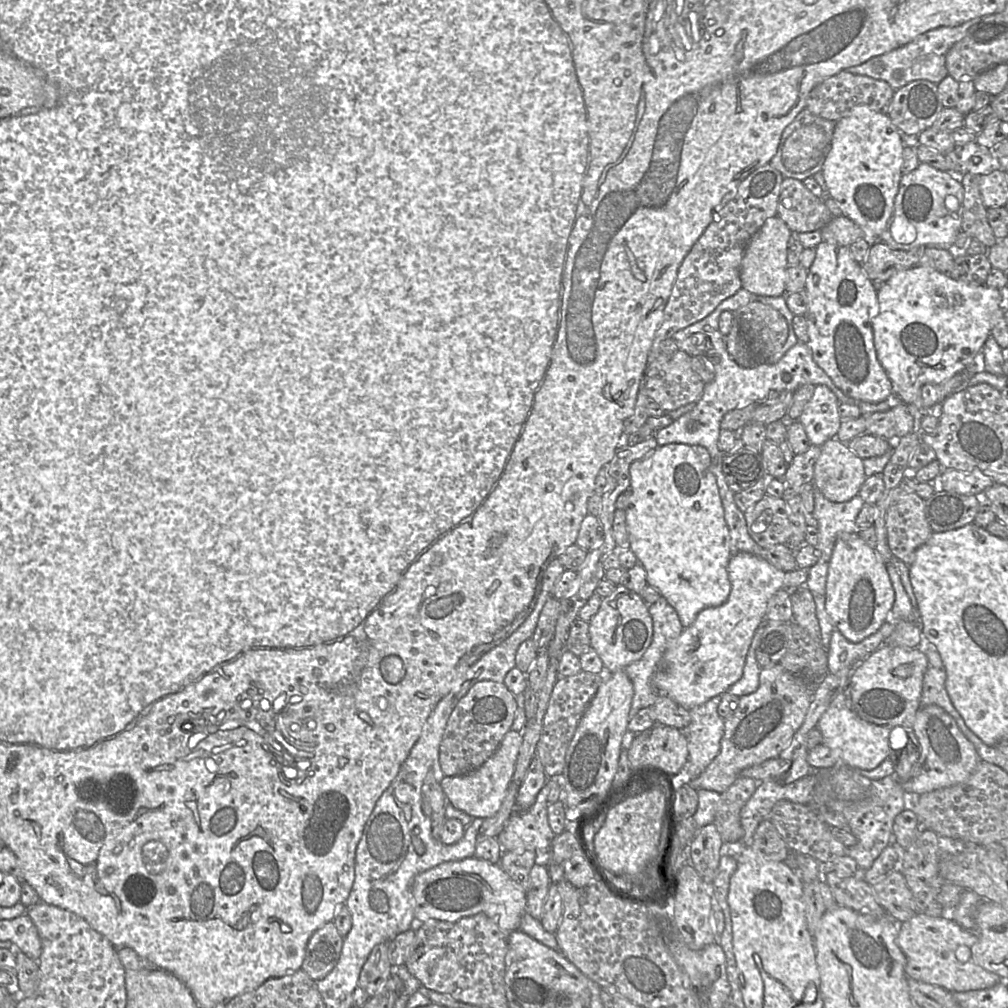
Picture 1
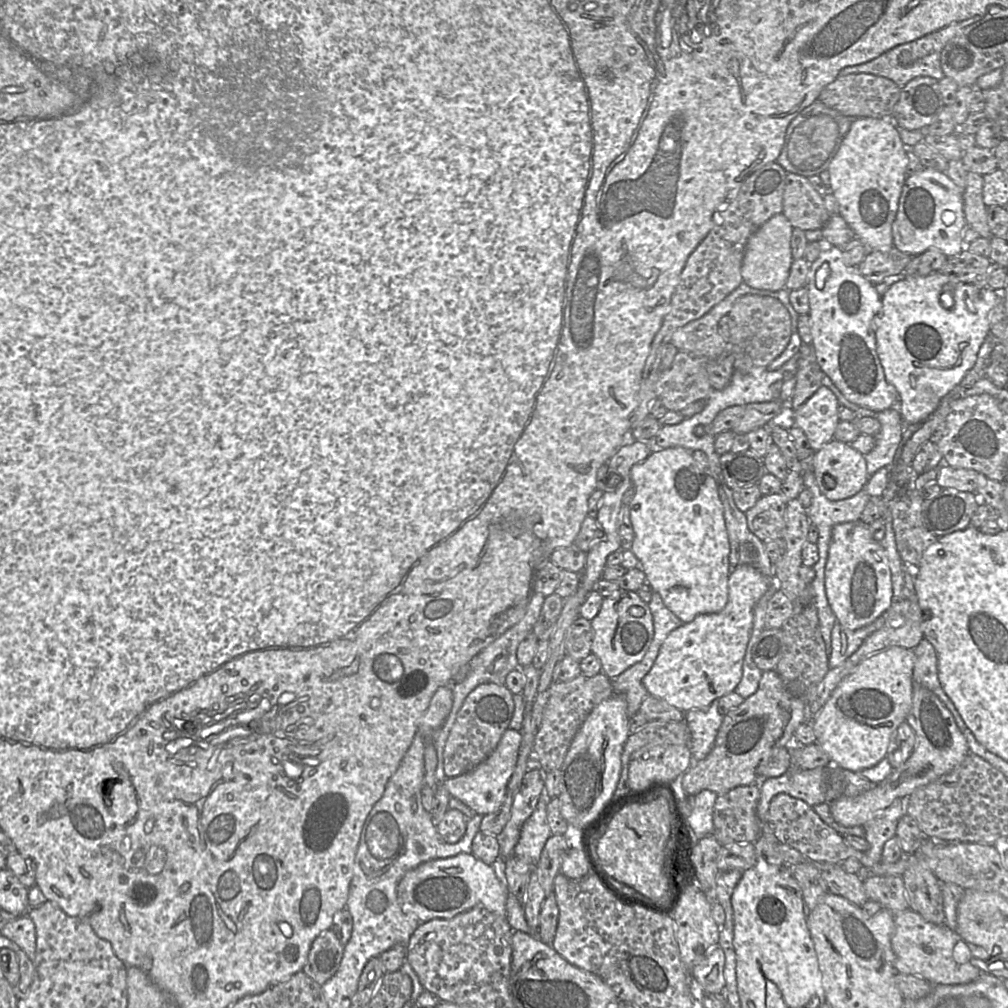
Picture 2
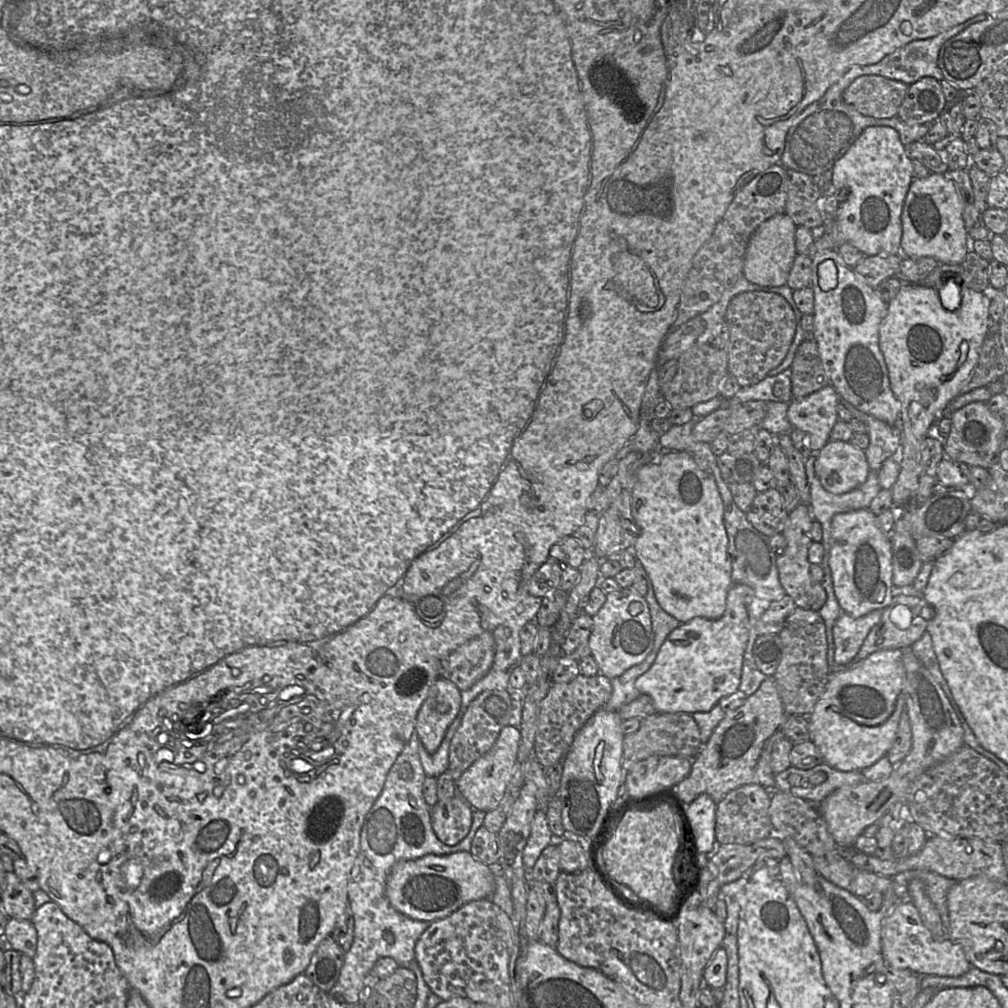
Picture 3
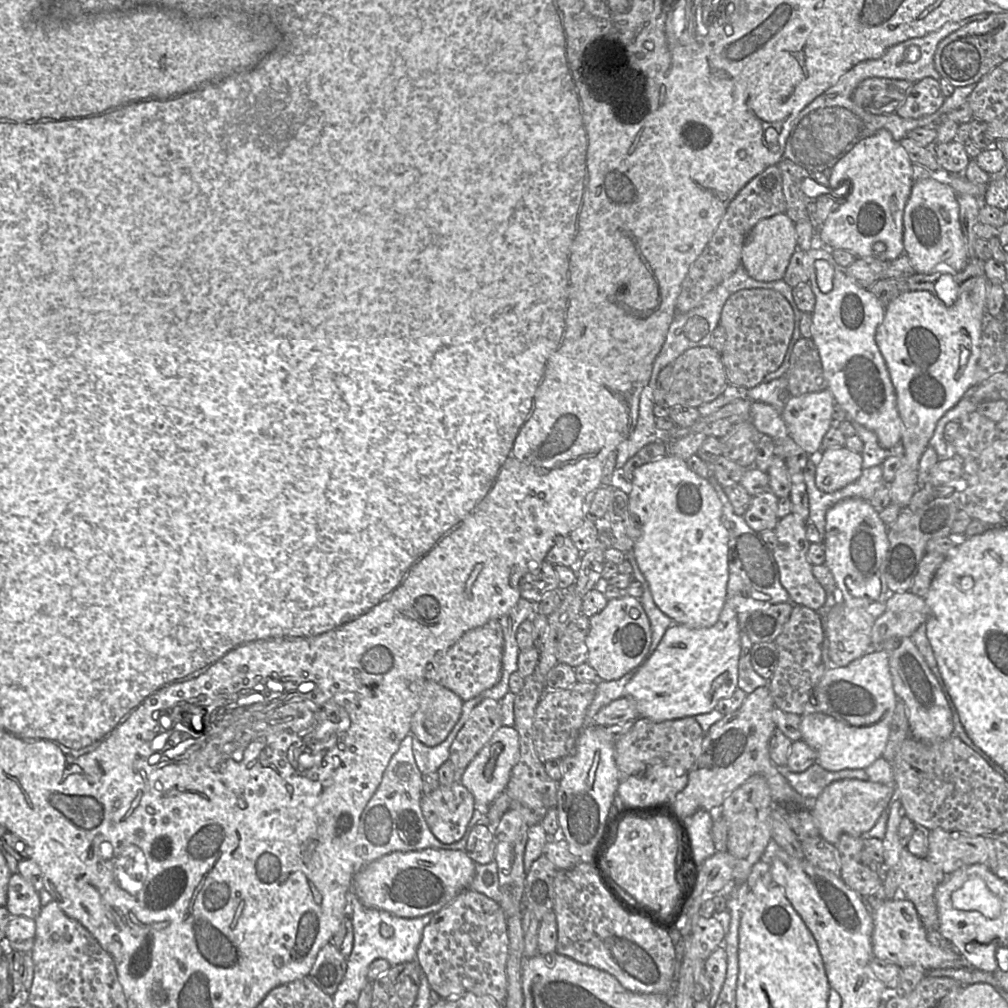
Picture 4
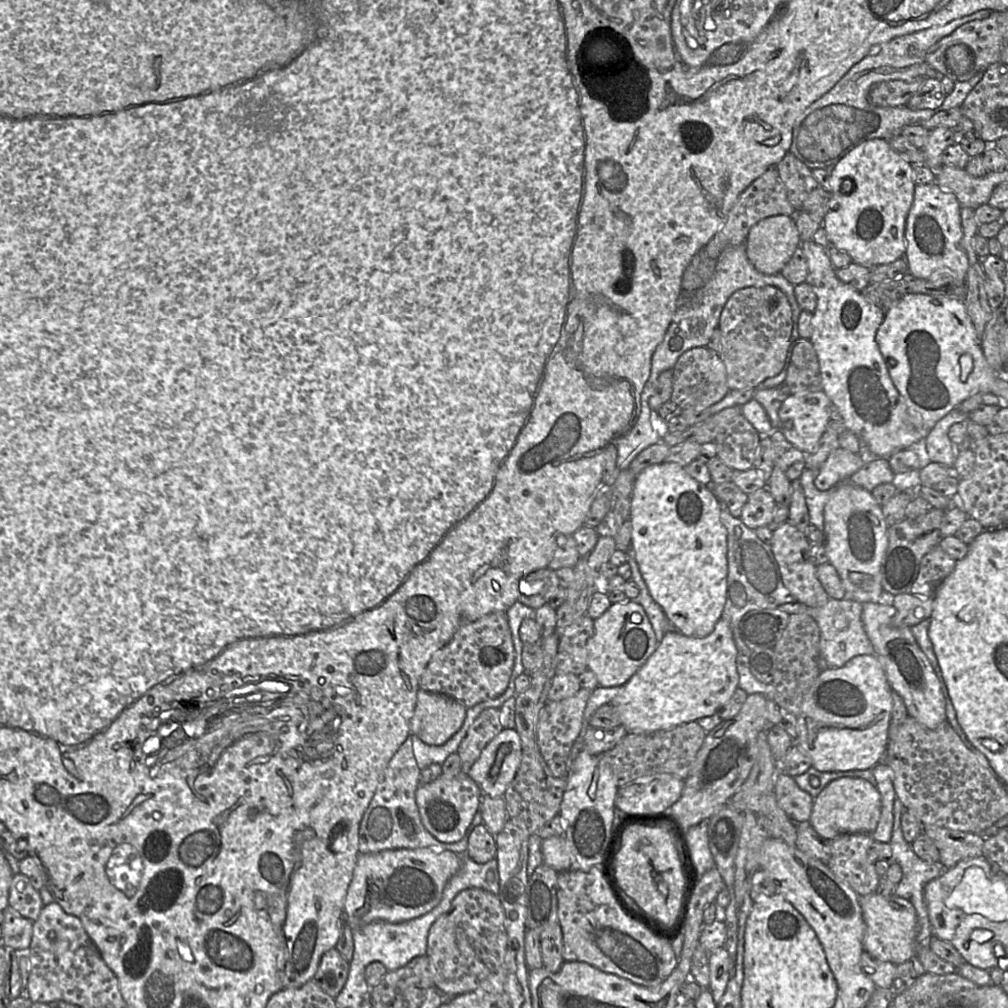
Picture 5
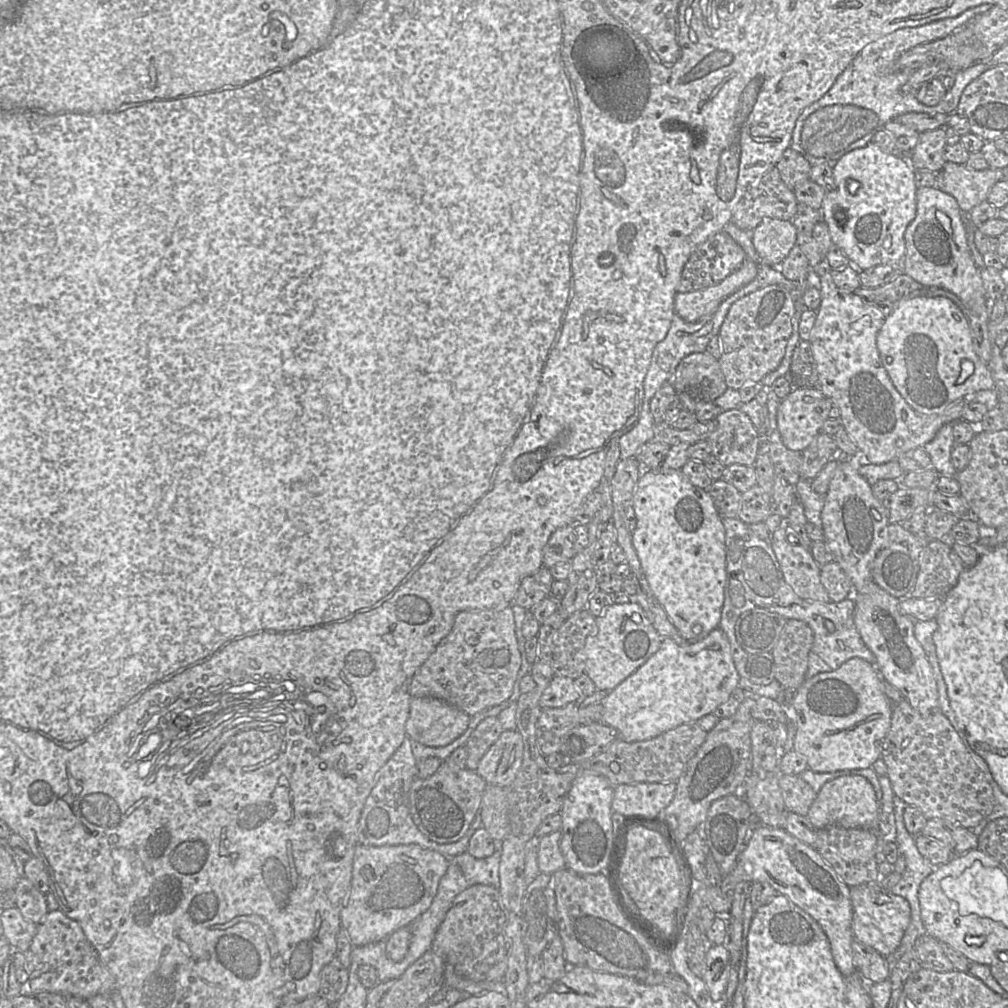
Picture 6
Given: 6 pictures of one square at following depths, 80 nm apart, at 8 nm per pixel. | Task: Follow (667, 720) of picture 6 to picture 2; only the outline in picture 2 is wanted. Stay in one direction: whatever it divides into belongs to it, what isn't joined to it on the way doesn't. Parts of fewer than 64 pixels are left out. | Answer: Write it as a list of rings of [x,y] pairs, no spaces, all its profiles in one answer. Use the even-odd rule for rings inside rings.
[[[747,564],[731,567],[726,606],[718,613],[696,616],[693,621],[681,625],[667,636],[652,668],[642,680],[648,693],[686,713],[692,709],[708,708],[715,699],[735,691],[743,674],[744,657],[754,621],[754,607],[769,586],[770,579],[756,568]]]

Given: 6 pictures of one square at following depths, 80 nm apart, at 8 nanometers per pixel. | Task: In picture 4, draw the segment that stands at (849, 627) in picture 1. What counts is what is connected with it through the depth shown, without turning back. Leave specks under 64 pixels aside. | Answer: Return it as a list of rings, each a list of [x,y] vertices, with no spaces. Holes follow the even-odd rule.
[[[847,498],[837,502],[826,513],[825,563],[834,576],[843,603],[851,608],[866,608],[871,604],[882,604],[892,593],[886,584],[885,568],[888,552],[888,527],[880,519],[879,513],[864,499]]]

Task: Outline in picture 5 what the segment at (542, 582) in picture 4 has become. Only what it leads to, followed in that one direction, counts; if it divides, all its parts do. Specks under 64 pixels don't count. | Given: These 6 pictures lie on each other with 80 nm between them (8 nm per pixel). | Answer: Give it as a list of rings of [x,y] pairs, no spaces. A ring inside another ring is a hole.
[[[545,567],[524,576],[519,582],[519,598],[522,604],[537,610],[548,603],[560,587],[554,570]]]

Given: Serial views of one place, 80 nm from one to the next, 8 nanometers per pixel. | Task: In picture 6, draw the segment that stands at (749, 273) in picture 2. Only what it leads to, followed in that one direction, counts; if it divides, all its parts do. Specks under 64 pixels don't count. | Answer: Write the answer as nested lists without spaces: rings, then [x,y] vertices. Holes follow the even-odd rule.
[[[764,218],[752,231],[754,248],[764,264],[777,268],[797,245],[797,230],[791,221]]]

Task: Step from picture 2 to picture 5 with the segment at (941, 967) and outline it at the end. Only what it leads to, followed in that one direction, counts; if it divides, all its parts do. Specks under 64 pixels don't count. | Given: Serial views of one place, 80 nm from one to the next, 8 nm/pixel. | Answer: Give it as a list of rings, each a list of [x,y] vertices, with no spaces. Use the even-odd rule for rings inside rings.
[[[873,892],[859,896],[859,905],[865,923],[864,950],[879,960],[895,965],[917,956],[921,945],[917,941],[916,910],[911,902],[893,894],[883,896]]]

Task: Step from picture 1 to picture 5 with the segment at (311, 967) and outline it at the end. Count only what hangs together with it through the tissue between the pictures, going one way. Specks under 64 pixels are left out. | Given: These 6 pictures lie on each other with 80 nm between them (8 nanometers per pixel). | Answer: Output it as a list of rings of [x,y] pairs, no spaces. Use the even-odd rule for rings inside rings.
[[[334,947],[322,955],[313,979],[323,991],[336,998],[347,981],[349,967],[349,963]]]

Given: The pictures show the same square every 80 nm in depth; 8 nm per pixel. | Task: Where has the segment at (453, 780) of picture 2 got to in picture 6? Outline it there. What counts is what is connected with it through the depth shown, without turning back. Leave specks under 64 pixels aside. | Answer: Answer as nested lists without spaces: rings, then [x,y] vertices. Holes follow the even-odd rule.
[[[504,730],[480,760],[476,772],[486,781],[506,788],[521,768],[524,744],[517,730]]]

